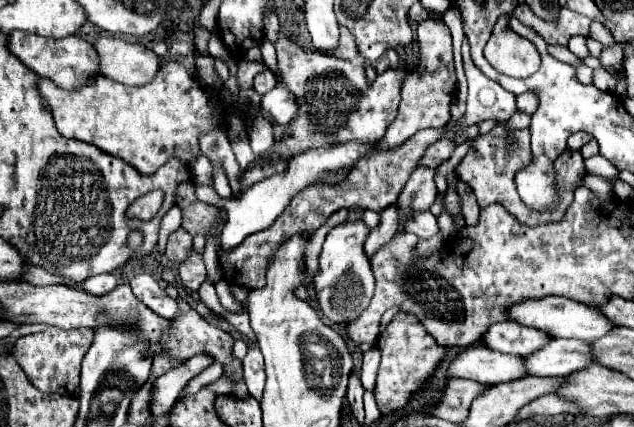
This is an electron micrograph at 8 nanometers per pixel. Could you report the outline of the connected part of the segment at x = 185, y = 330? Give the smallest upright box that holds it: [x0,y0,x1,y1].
[153,298,249,398]

